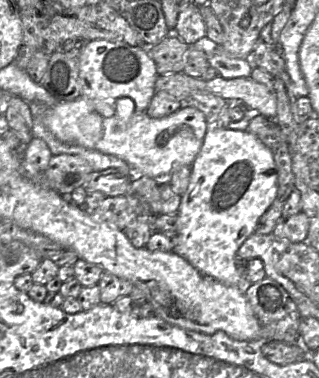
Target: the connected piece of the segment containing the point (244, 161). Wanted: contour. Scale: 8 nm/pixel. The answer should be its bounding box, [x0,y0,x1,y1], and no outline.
[173,128,278,292]

